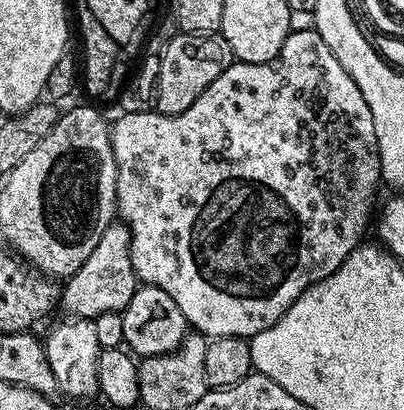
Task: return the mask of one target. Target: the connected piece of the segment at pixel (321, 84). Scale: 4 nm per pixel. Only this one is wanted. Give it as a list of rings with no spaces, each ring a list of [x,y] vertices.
[[[315,29],[290,31],[289,36],[283,41],[283,49],[272,63],[239,63],[234,61],[227,70],[219,73],[219,77],[215,77],[215,81],[211,81],[211,85],[207,85],[207,89],[203,89],[203,93],[199,93],[199,97],[195,97],[195,105],[191,105],[191,109],[183,109],[183,113],[164,115],[161,111],[154,109],[143,113],[121,113],[118,116],[117,120],[115,118],[112,120],[109,136],[111,137],[111,149],[115,153],[115,165],[117,166],[117,215],[120,222],[124,223],[131,233],[131,265],[133,266],[133,272],[137,274],[137,278],[142,284],[163,289],[163,293],[167,293],[167,297],[171,297],[175,301],[175,305],[179,305],[186,324],[194,332],[213,339],[227,337],[228,335],[244,339],[257,335],[263,329],[275,325],[275,321],[279,321],[279,317],[283,317],[283,313],[287,313],[287,309],[312,283],[318,283],[323,277],[335,273],[335,269],[339,269],[347,256],[364,240],[361,238],[364,237],[365,230],[368,227],[370,230],[371,220],[375,215],[373,202],[377,199],[377,186],[380,188],[383,183],[381,178],[381,154],[375,137],[375,117],[371,117],[371,105],[367,105],[367,101],[363,101],[363,93],[359,93],[359,85],[355,85],[355,81],[351,81],[351,73],[347,73],[347,69],[343,69],[343,65],[339,65],[339,57],[335,57],[335,53],[331,53],[331,49],[327,49],[327,41],[323,41],[323,37],[319,37],[319,33]]]

